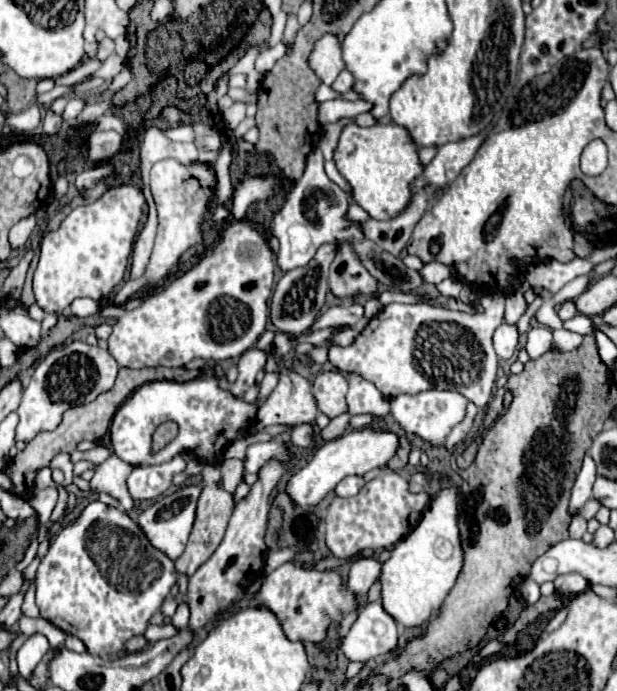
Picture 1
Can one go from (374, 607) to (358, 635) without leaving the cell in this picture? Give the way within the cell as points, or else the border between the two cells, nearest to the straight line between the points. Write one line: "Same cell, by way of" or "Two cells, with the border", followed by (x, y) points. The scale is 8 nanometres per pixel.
Same cell, by way of (363, 623)

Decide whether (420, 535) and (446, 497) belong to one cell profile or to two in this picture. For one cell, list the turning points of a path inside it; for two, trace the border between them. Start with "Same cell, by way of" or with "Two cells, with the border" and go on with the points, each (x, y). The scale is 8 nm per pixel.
Same cell, by way of (426, 525)

